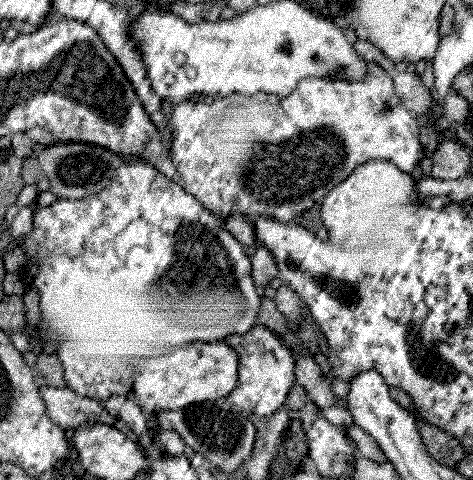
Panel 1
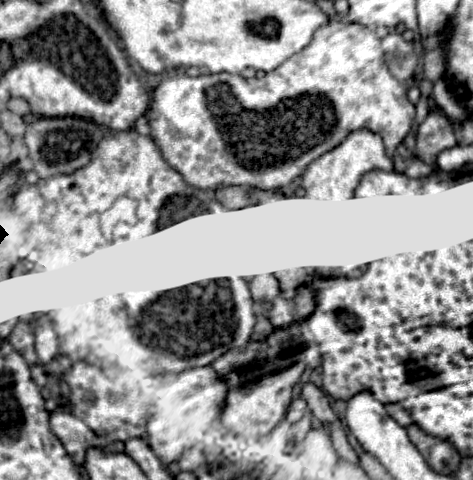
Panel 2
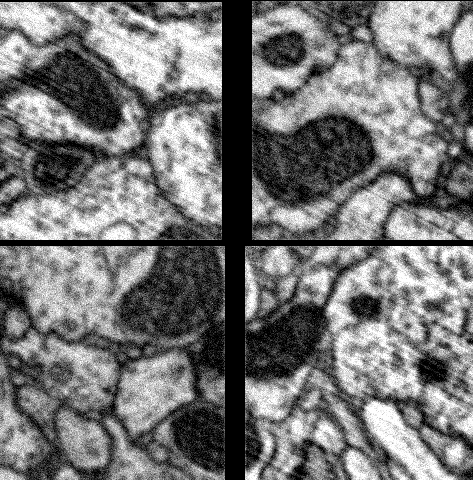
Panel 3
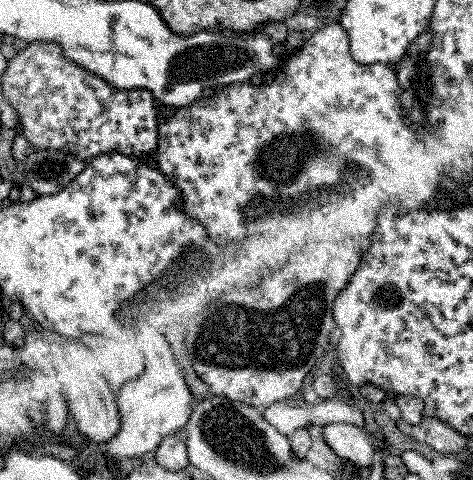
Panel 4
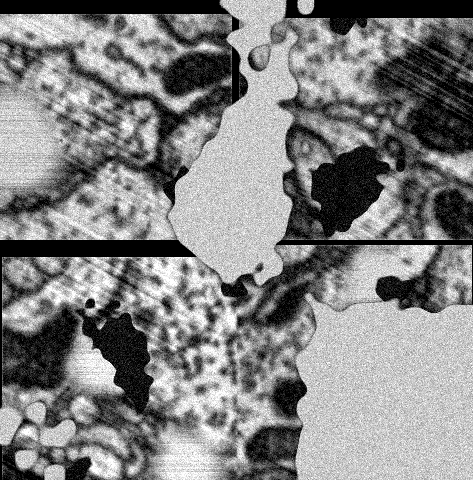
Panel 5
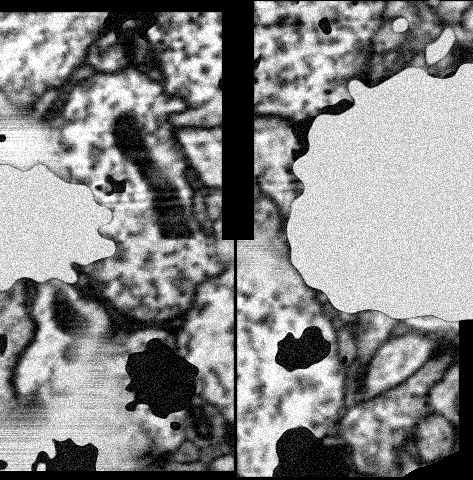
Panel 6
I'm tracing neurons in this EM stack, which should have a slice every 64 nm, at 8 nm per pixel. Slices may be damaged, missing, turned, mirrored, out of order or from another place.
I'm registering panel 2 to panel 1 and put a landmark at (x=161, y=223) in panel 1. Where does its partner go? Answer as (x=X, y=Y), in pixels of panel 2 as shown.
(x=147, y=197)

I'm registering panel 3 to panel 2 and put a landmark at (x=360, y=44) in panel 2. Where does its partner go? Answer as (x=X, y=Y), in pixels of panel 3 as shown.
(x=390, y=78)

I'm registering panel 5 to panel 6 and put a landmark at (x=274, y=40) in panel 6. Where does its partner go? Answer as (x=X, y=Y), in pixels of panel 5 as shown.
(x=191, y=324)

